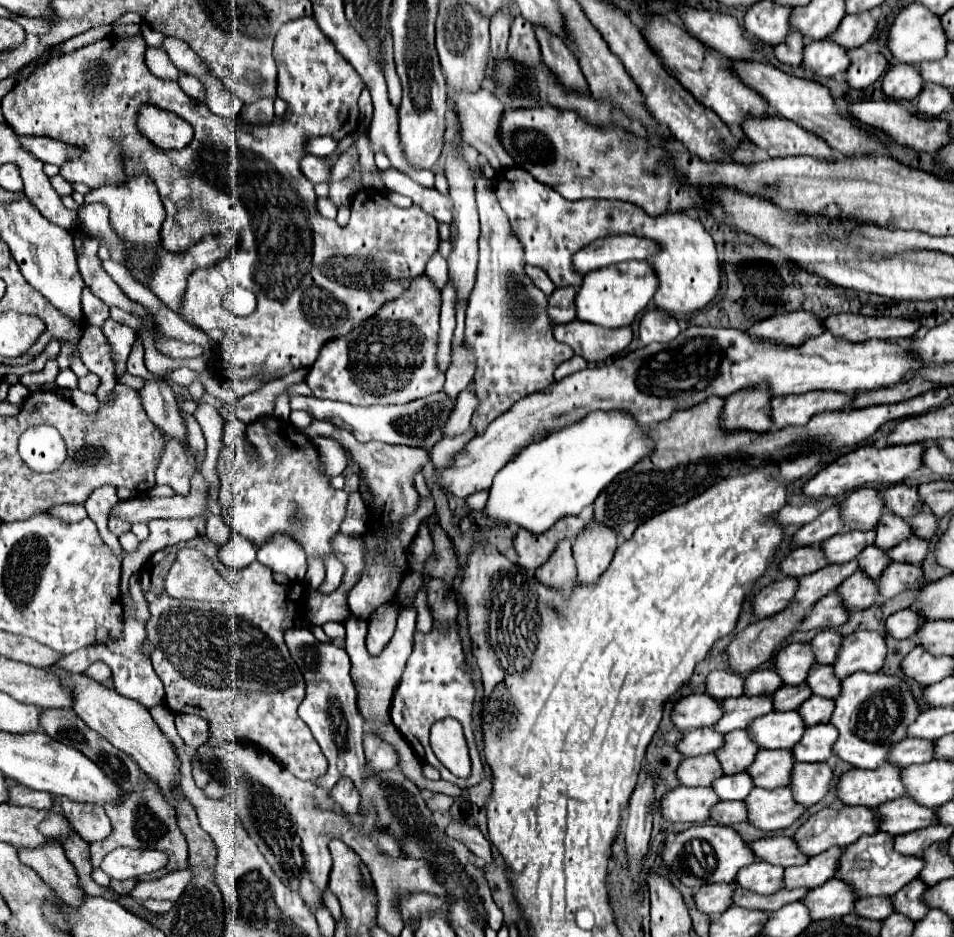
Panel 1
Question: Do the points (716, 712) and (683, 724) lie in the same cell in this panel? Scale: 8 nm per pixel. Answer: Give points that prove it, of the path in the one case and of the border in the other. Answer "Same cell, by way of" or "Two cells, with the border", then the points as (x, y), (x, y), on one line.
Same cell, by way of (699, 717)

